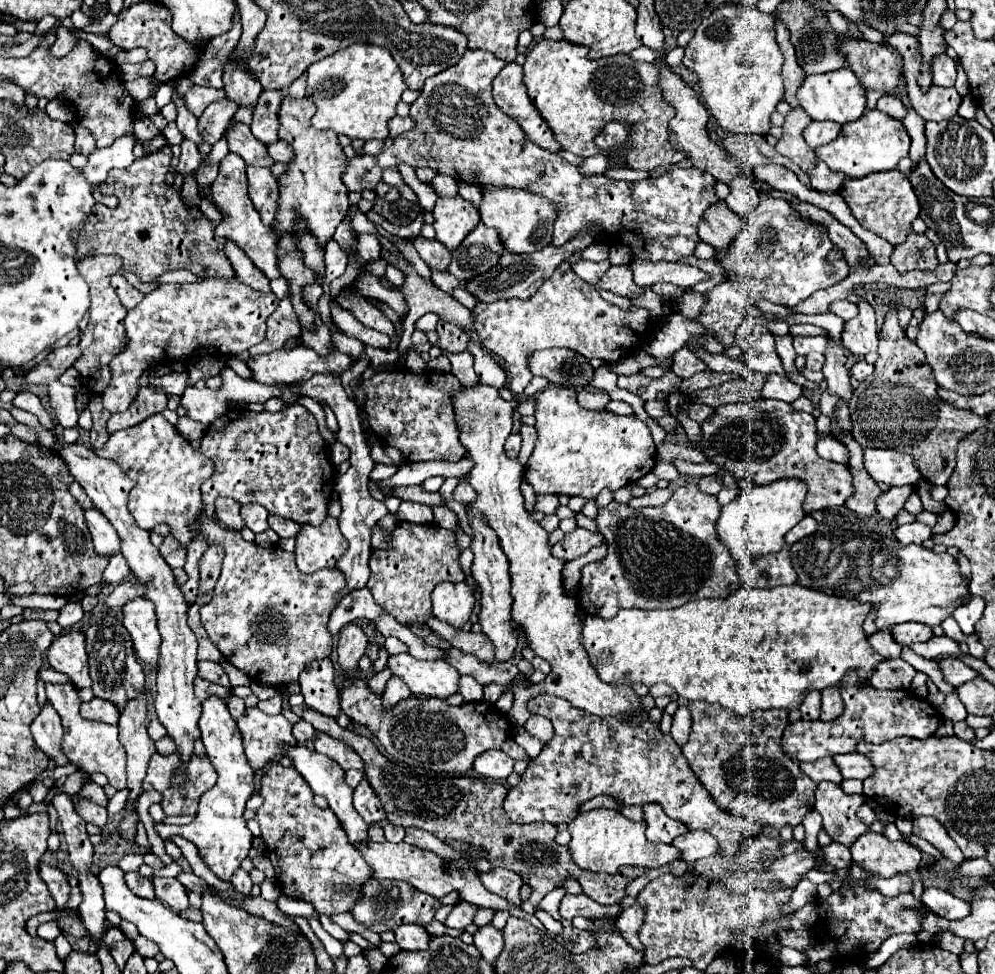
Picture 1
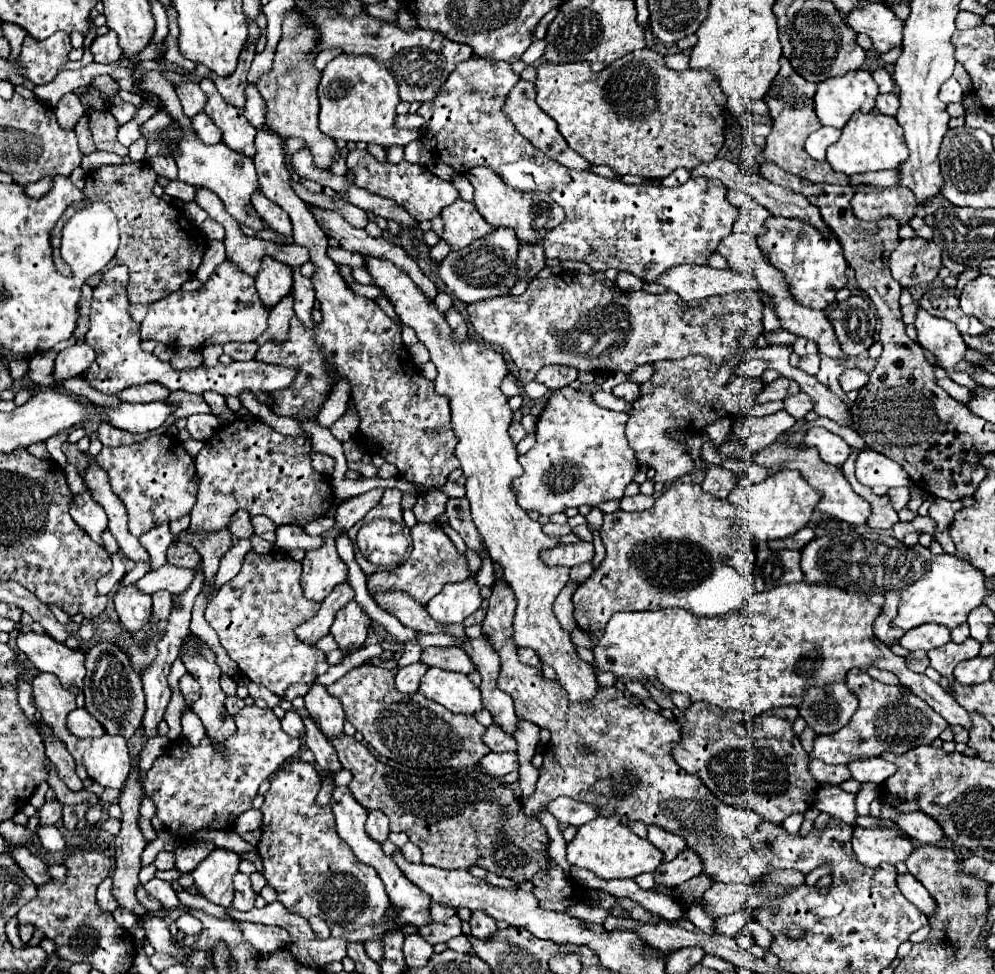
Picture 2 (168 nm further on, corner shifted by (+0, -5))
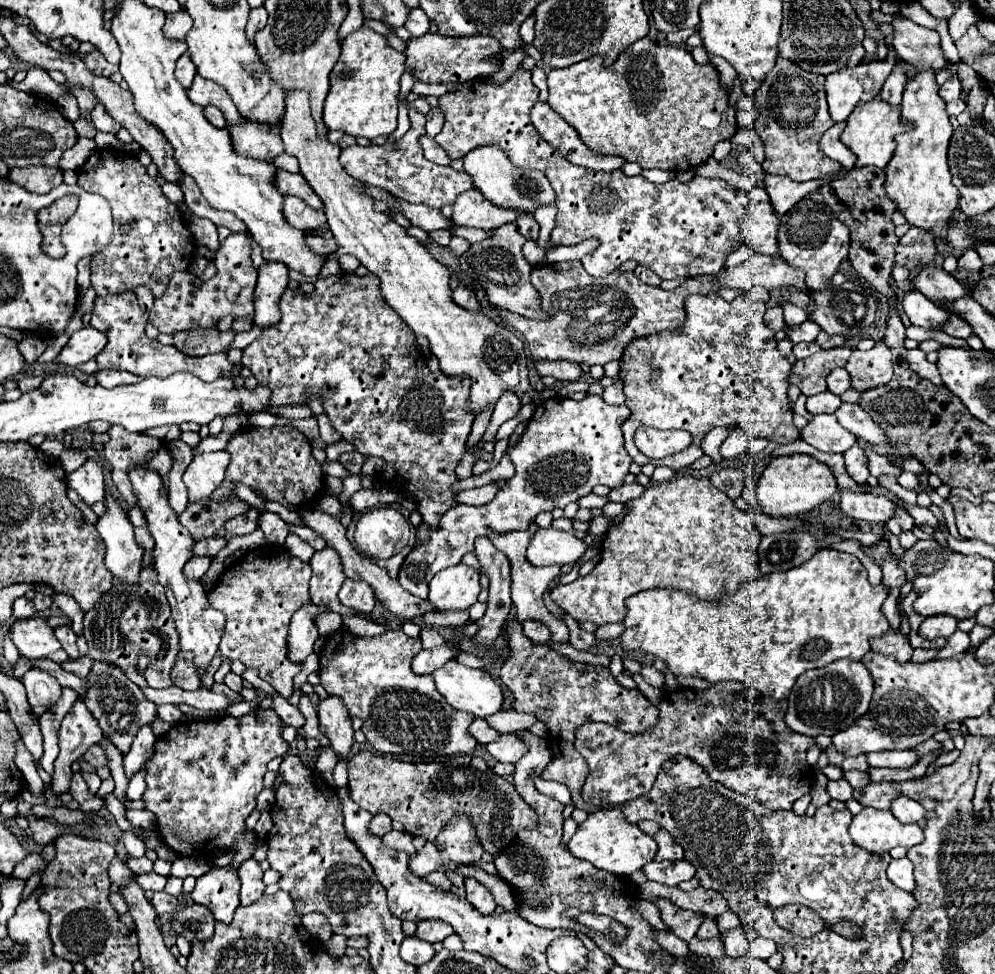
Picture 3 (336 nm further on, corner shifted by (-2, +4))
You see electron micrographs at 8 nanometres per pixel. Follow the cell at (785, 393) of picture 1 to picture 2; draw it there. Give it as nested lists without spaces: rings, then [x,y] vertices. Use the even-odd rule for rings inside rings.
[[[803,392],[793,394],[793,396],[787,396],[787,398],[783,400],[783,404],[785,404],[785,410],[787,410],[791,416],[795,416],[797,420],[803,418],[807,412],[813,410],[813,400],[809,400],[809,396],[805,396]]]

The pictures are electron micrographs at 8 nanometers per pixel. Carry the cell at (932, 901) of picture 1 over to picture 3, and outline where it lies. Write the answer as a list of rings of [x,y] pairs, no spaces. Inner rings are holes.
[[[893,859],[887,867],[887,877],[893,885],[897,885],[903,891],[913,891],[915,879],[913,879],[913,867],[911,861],[905,859]]]

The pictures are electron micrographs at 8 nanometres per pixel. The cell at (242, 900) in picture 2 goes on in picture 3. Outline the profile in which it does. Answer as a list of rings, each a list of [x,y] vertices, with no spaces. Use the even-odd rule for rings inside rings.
[[[247,859],[239,869],[237,869],[237,875],[241,879],[241,903],[243,905],[251,905],[255,903],[263,891],[265,891],[265,885],[263,885],[263,871],[259,867],[259,863],[255,859]]]

